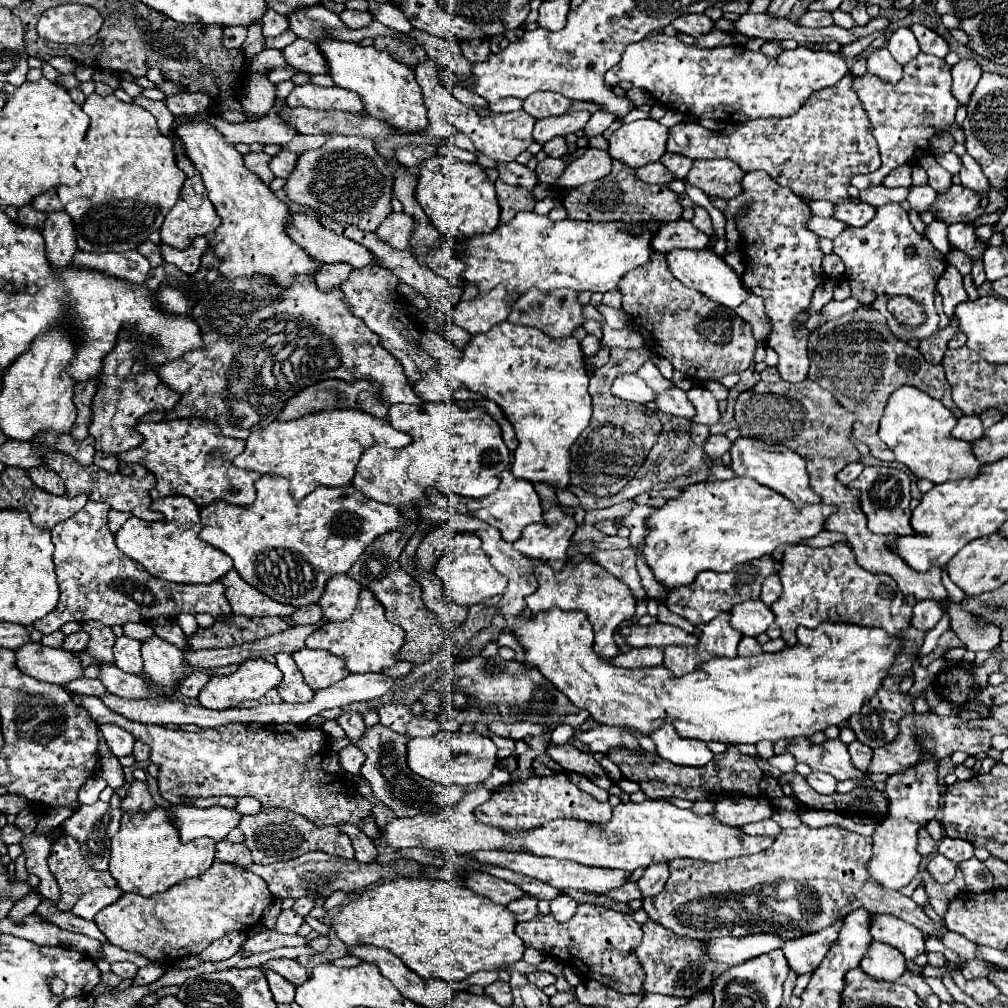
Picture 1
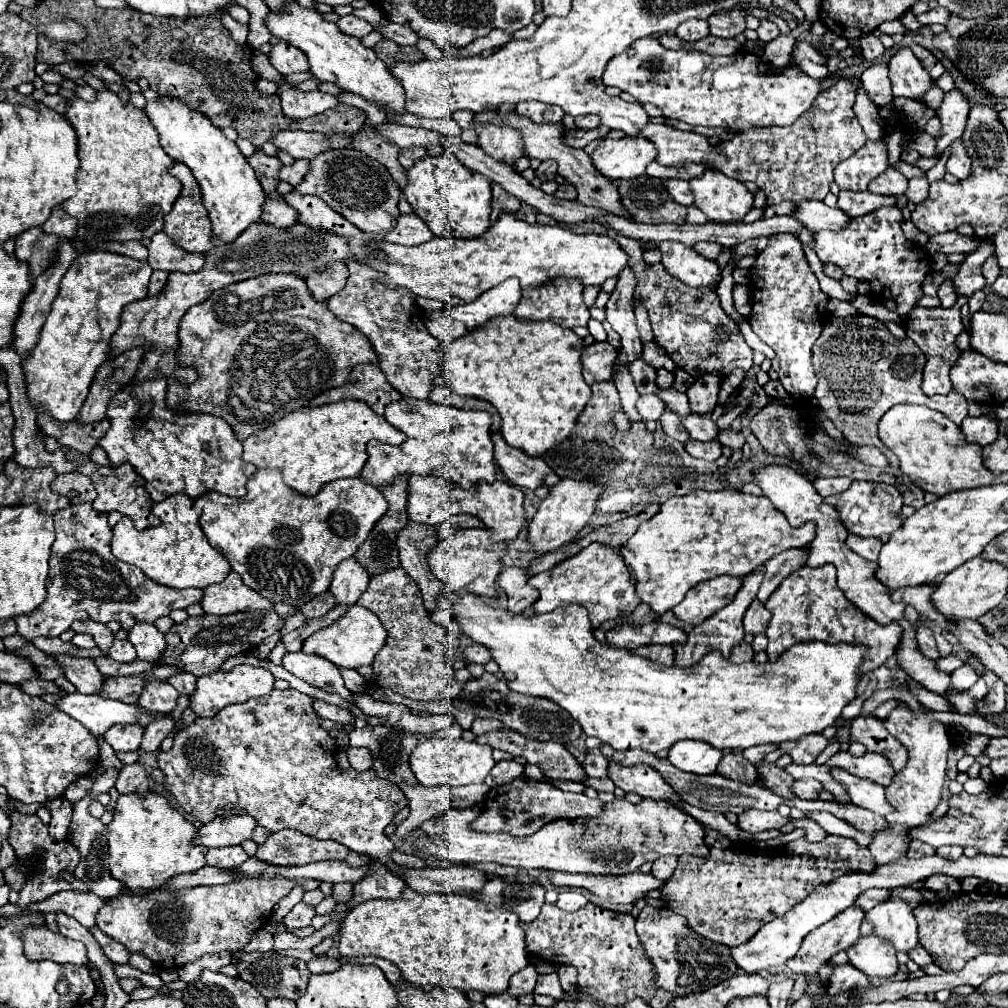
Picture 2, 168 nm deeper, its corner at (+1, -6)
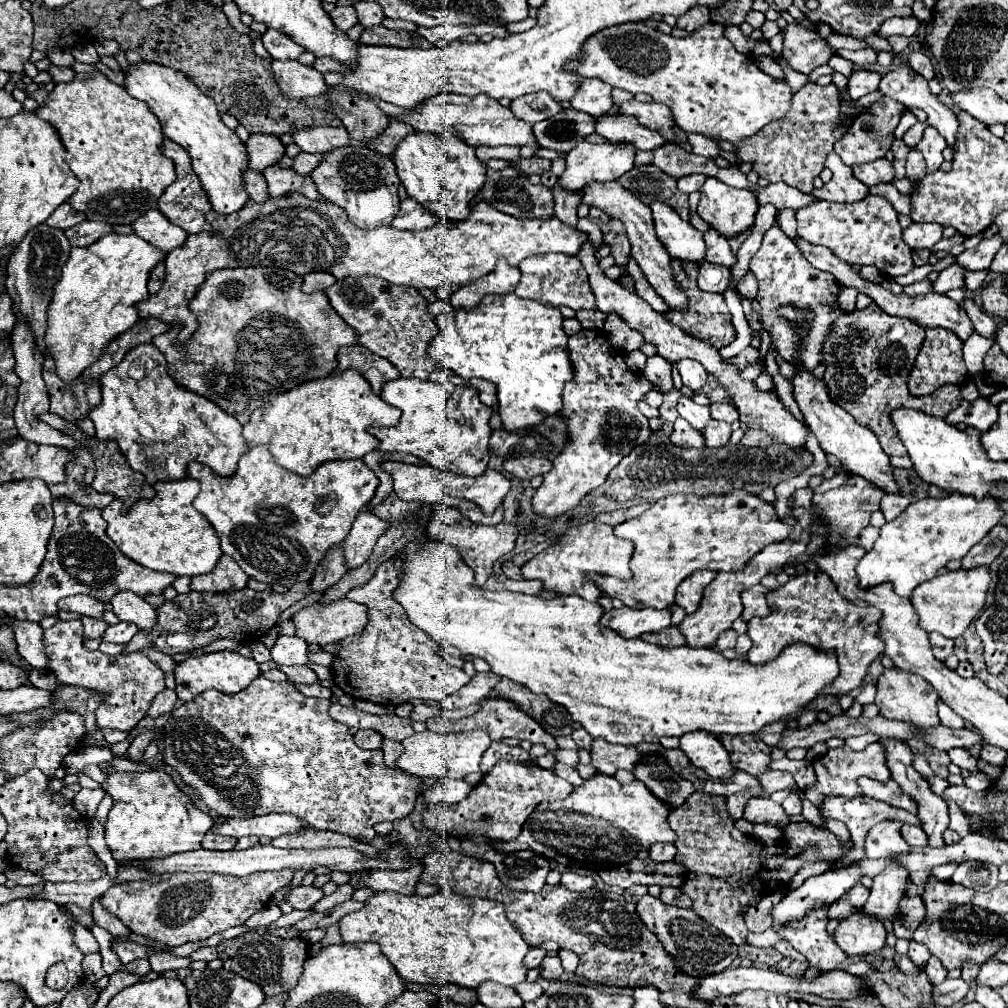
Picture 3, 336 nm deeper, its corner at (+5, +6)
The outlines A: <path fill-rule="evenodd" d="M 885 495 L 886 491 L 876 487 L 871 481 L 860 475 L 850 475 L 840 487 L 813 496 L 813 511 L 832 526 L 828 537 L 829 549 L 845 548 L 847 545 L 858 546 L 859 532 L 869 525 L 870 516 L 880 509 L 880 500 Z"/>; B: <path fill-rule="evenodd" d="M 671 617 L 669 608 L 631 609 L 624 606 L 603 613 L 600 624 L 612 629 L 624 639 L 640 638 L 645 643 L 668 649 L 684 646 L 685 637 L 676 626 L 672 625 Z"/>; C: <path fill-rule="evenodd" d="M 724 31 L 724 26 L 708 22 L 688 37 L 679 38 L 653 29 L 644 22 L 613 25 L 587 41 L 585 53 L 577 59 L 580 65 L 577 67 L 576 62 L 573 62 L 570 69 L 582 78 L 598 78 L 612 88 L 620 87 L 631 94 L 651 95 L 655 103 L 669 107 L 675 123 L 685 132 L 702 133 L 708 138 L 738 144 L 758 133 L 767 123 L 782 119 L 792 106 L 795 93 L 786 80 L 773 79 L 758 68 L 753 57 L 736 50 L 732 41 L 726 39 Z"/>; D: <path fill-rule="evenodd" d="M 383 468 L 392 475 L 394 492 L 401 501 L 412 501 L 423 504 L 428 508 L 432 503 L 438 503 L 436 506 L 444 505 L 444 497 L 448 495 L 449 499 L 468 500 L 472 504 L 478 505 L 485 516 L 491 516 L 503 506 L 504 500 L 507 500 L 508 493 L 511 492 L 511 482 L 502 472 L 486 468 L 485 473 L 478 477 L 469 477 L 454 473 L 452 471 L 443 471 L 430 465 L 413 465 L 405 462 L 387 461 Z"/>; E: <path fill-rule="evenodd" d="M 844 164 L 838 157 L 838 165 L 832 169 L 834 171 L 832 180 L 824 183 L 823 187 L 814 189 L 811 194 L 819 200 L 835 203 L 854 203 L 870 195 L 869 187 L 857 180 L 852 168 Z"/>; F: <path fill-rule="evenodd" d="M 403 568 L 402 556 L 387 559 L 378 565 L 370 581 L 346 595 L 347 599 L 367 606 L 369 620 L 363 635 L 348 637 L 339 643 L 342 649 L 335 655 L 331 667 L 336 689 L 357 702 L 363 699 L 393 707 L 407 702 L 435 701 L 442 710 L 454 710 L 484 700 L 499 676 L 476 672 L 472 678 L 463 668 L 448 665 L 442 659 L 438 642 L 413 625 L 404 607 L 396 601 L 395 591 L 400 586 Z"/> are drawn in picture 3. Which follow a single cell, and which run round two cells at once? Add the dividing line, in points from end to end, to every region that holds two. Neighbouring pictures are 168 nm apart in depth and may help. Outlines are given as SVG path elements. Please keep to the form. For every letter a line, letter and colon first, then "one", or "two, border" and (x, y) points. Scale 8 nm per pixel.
A: one
B: two, border (672, 625), (656, 632), (644, 632), (639, 637)
C: one
D: one
E: one
F: two, border (473, 678), (456, 690), (439, 702)

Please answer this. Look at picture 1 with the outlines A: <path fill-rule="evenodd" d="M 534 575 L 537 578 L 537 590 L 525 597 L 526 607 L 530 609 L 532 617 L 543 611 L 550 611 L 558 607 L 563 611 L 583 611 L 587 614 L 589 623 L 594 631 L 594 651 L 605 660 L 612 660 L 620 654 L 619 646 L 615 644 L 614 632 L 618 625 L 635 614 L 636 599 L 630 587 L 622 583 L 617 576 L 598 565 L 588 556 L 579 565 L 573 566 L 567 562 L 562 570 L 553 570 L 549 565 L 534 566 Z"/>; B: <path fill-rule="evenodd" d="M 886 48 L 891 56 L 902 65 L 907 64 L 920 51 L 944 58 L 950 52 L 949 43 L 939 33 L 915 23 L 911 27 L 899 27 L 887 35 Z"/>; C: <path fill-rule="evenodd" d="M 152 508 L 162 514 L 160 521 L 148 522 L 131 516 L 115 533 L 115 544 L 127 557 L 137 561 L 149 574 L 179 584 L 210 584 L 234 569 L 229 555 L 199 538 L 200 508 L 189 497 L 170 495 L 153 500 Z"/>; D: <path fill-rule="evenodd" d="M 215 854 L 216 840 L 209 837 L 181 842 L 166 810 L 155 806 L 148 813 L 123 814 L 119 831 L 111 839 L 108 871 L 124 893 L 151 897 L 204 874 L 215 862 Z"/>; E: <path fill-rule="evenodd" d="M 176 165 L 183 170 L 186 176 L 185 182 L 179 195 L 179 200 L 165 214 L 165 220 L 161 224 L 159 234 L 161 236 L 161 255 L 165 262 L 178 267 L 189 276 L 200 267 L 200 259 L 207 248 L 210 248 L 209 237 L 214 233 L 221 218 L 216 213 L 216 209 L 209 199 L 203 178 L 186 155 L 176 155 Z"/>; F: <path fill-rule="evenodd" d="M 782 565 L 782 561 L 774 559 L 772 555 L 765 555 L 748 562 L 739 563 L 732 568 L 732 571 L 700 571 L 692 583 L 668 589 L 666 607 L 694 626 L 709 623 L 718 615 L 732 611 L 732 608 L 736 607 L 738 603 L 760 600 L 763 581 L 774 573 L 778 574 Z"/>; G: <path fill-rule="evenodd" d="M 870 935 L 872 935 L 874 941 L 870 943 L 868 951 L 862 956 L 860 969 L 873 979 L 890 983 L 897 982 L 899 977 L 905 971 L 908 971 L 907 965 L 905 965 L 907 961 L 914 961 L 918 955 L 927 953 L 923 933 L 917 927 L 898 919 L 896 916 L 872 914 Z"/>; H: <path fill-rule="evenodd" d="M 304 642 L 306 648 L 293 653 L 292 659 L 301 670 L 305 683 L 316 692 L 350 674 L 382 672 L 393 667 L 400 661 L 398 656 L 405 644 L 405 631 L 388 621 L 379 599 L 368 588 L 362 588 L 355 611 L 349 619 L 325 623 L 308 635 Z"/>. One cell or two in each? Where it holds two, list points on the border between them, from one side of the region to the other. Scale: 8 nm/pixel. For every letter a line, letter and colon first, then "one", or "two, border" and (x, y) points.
A: one
B: two, border (910, 27), (916, 38), (917, 46), (921, 50)
C: one
D: one
E: two, border (208, 237), (205, 235), (197, 236), (184, 249), (174, 248), (169, 244), (162, 243)
F: one
G: two, border (874, 941), (877, 940), (894, 946), (904, 956), (906, 961)
H: two, border (306, 648), (323, 649), (335, 654), (342, 660), (350, 673)

